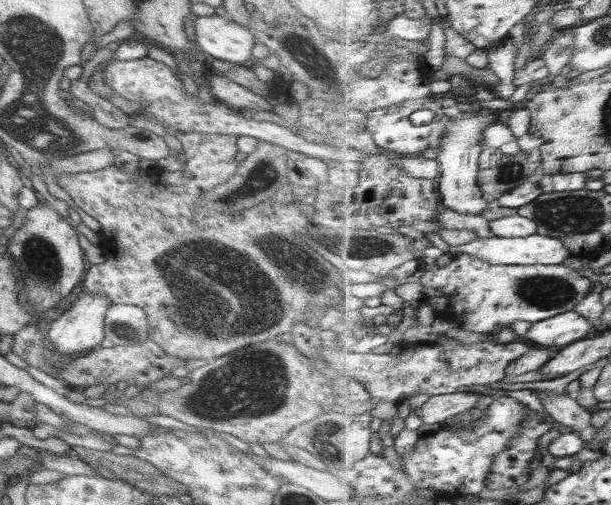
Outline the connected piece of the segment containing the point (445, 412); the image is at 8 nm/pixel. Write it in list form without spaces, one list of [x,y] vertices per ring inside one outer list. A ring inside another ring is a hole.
[[[450,393],[428,397],[427,402],[418,409],[418,417],[424,424],[439,424],[444,426],[444,421],[468,413],[476,407],[476,403],[483,397],[481,393]]]

